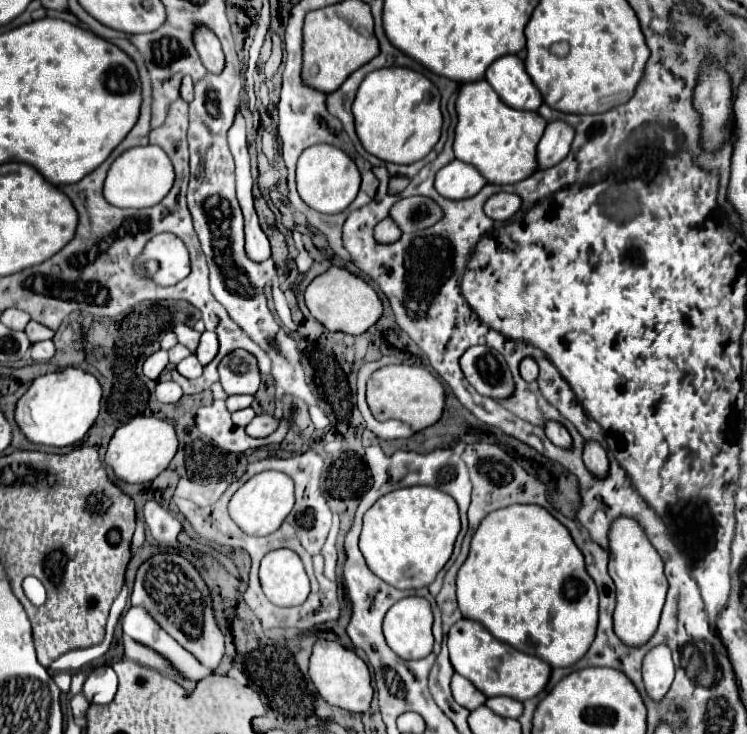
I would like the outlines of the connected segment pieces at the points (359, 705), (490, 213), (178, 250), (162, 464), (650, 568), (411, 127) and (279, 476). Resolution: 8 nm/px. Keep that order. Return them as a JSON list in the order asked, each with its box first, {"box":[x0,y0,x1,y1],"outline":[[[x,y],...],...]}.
[{"box":[310,638,372,714],"outline":[[[320,638],[314,644],[312,656],[310,656],[310,678],[318,690],[318,694],[332,706],[344,708],[348,712],[364,714],[370,708],[372,702],[372,686],[370,686],[370,672],[364,660],[354,652],[344,648],[338,642],[330,642]]]},{"box":[484,192,522,222],"outline":[[[498,192],[486,200],[484,212],[488,218],[492,218],[496,222],[506,222],[520,210],[520,206],[522,206],[522,198],[518,194]]]},{"box":[138,232,190,286],"outline":[[[170,232],[158,234],[146,244],[138,262],[144,264],[146,260],[158,260],[160,268],[152,276],[152,280],[156,280],[162,286],[172,286],[190,274],[188,250],[184,242]]]},{"box":[104,416,178,484],"outline":[[[136,416],[114,432],[114,436],[108,444],[104,464],[110,466],[120,480],[140,484],[140,482],[154,480],[162,470],[166,470],[168,464],[172,462],[172,458],[176,456],[176,452],[178,452],[178,438],[176,438],[176,430],[170,422],[160,420],[156,416],[150,416],[150,418]]]},{"box":[608,516,668,644],"outline":[[[618,516],[608,532],[610,540],[610,576],[616,584],[616,610],[614,610],[614,630],[624,644],[642,644],[648,642],[650,636],[658,628],[660,612],[668,592],[668,580],[664,574],[664,562],[652,542],[648,540],[644,528],[638,520],[628,516]]]},{"box":[352,66,442,164],"outline":[[[392,66],[370,72],[364,78],[362,86],[358,88],[352,112],[356,118],[356,132],[360,136],[362,146],[370,154],[386,162],[394,164],[418,162],[440,140],[442,132],[440,92],[430,78],[412,68]]]},{"box":[230,470,294,536],"outline":[[[268,470],[252,476],[230,500],[230,516],[232,520],[250,536],[268,536],[276,532],[294,506],[294,482],[288,474]]]}]

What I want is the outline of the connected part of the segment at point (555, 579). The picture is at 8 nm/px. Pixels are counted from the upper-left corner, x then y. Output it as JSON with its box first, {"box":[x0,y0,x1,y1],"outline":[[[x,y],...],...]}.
{"box":[456,504,598,666],"outline":[[[512,504],[492,512],[478,526],[470,554],[456,578],[460,612],[484,624],[498,640],[528,652],[538,654],[550,666],[572,666],[590,648],[598,626],[598,590],[586,572],[584,554],[574,544],[570,532],[546,508],[534,504]]]}

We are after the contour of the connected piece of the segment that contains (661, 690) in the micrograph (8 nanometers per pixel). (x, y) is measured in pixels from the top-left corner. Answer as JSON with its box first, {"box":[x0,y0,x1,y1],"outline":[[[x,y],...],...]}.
{"box":[642,644,674,700],"outline":[[[666,644],[654,646],[644,656],[642,676],[650,698],[660,700],[670,690],[670,684],[674,680],[674,662],[672,662],[672,652]]]}

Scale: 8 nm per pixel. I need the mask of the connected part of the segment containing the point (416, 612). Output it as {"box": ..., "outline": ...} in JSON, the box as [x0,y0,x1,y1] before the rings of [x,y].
{"box":[384,596,432,660],"outline":[[[420,596],[398,600],[384,618],[384,636],[388,646],[404,660],[418,660],[432,652],[432,610]]]}

